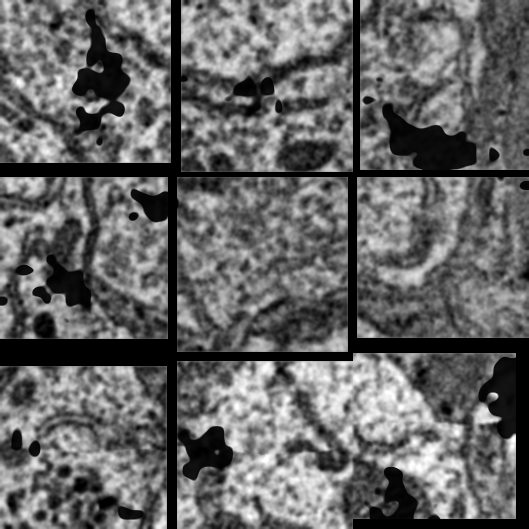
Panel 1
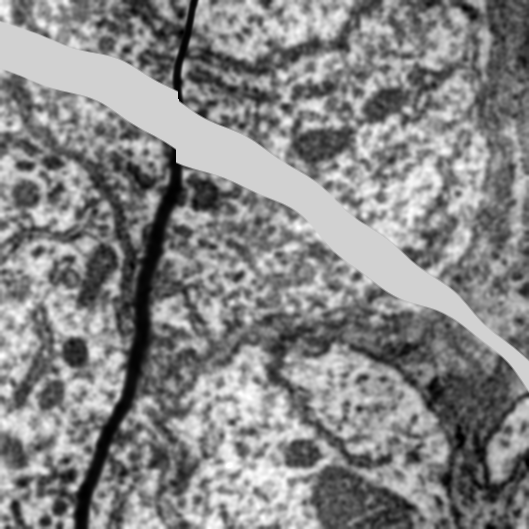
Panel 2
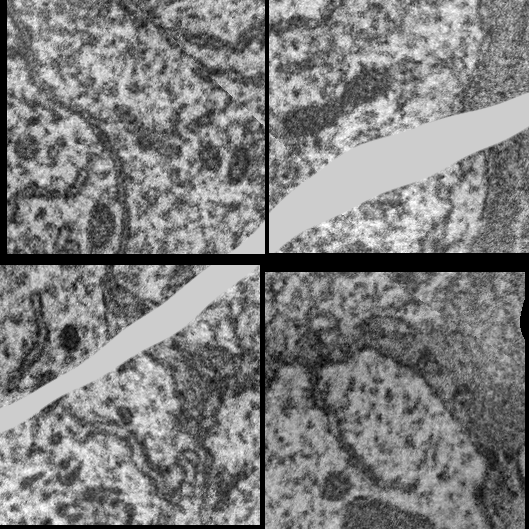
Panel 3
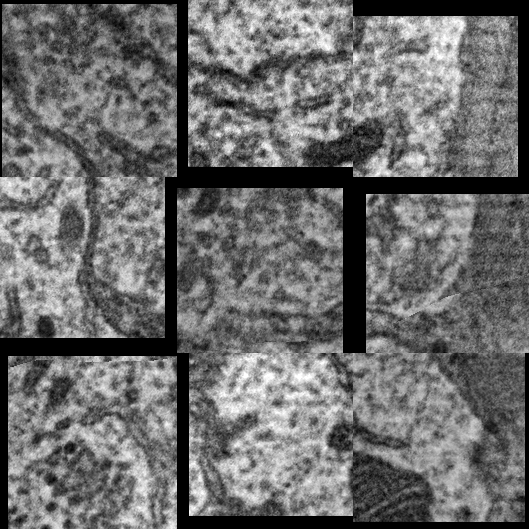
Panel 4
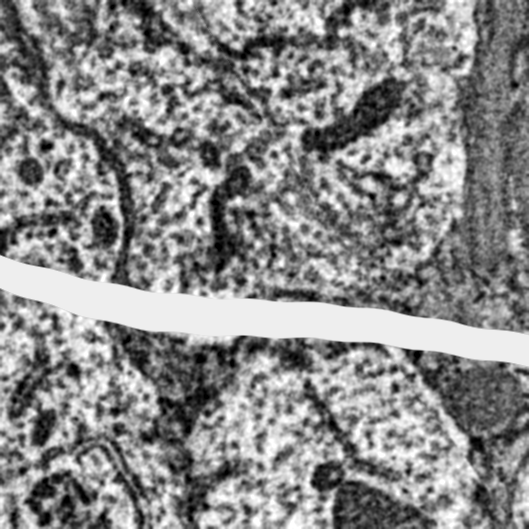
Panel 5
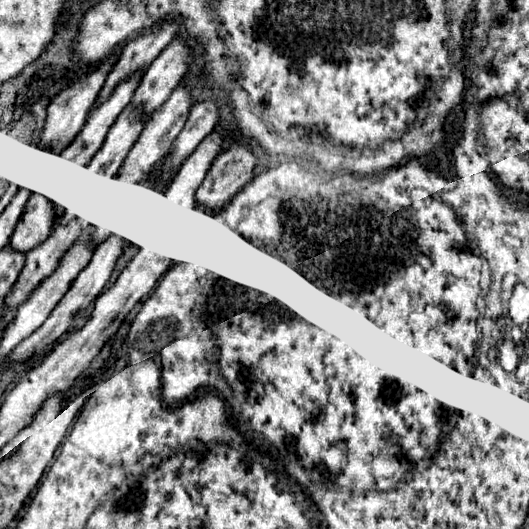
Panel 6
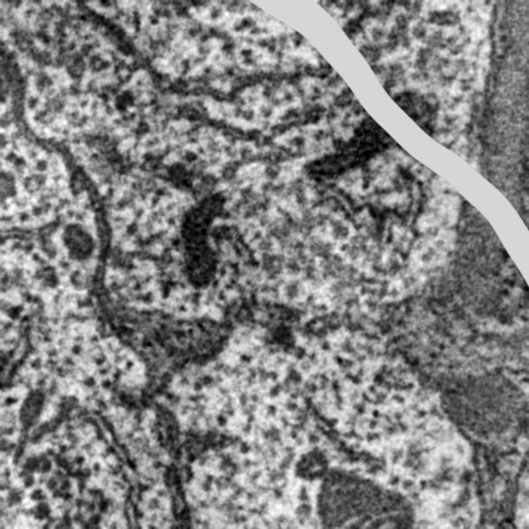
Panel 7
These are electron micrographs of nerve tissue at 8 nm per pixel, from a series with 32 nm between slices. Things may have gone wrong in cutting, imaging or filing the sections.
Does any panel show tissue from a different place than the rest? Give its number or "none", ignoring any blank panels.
6

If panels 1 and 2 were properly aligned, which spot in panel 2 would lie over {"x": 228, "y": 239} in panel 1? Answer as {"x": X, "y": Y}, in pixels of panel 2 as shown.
{"x": 222, "y": 250}

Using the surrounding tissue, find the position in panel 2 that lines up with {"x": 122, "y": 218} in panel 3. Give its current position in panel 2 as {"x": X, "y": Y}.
{"x": 125, "y": 252}

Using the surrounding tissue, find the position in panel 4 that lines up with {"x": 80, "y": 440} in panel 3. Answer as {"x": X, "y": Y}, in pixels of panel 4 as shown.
{"x": 86, "y": 423}

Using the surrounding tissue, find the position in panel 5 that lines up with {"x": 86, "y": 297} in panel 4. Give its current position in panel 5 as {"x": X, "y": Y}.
{"x": 114, "y": 339}

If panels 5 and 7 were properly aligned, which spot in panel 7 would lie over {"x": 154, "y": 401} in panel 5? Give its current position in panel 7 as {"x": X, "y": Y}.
{"x": 144, "y": 373}

